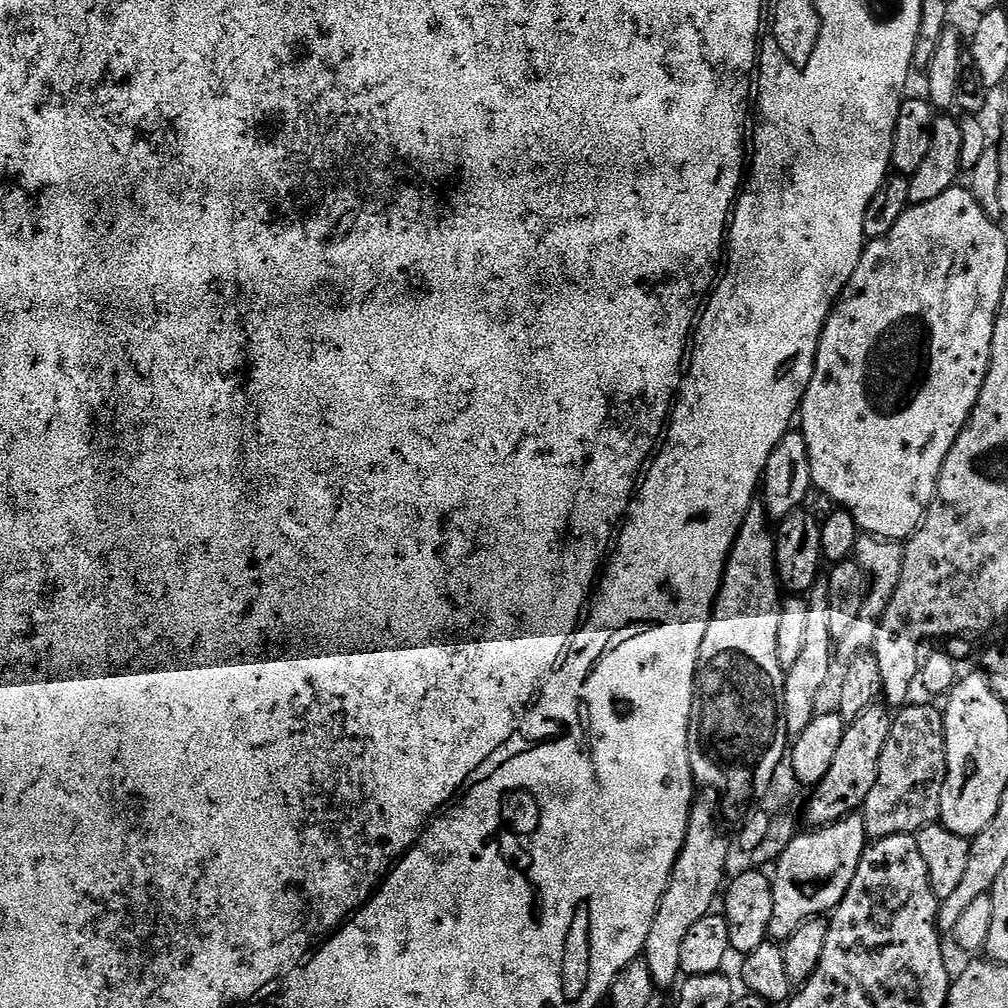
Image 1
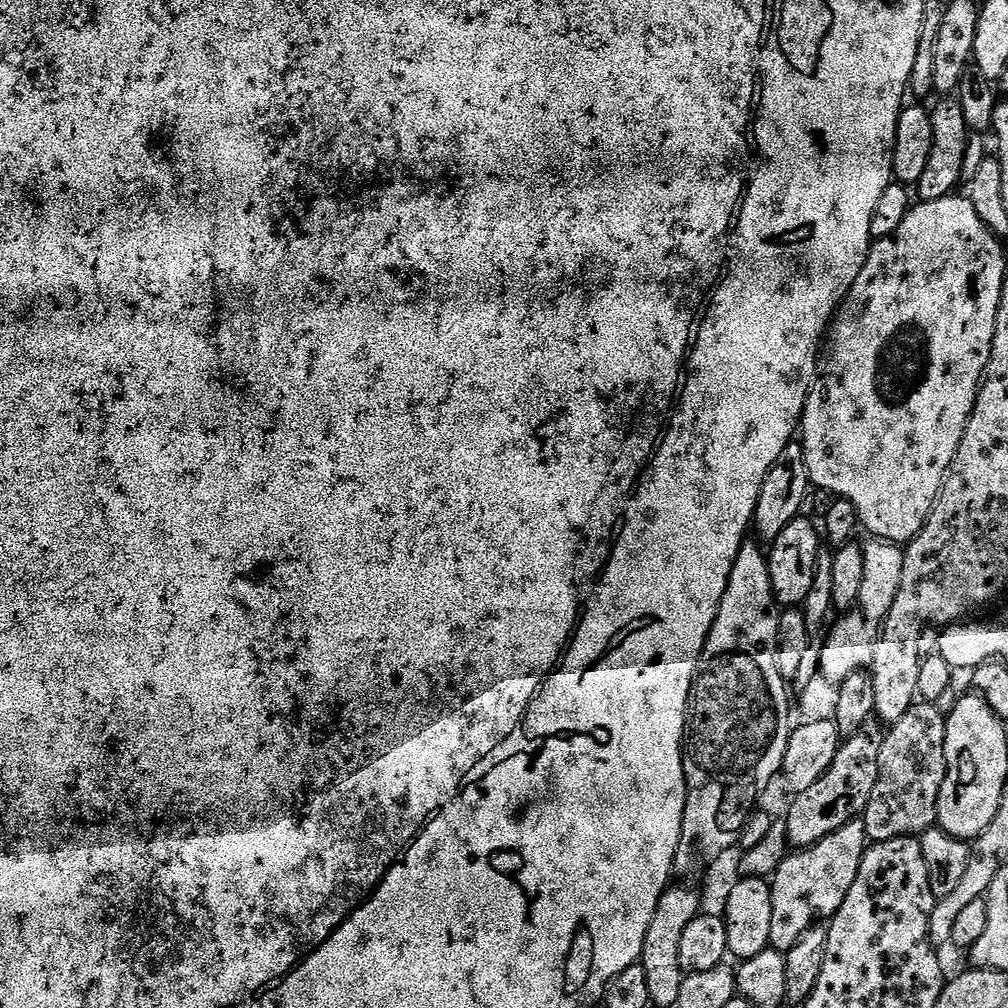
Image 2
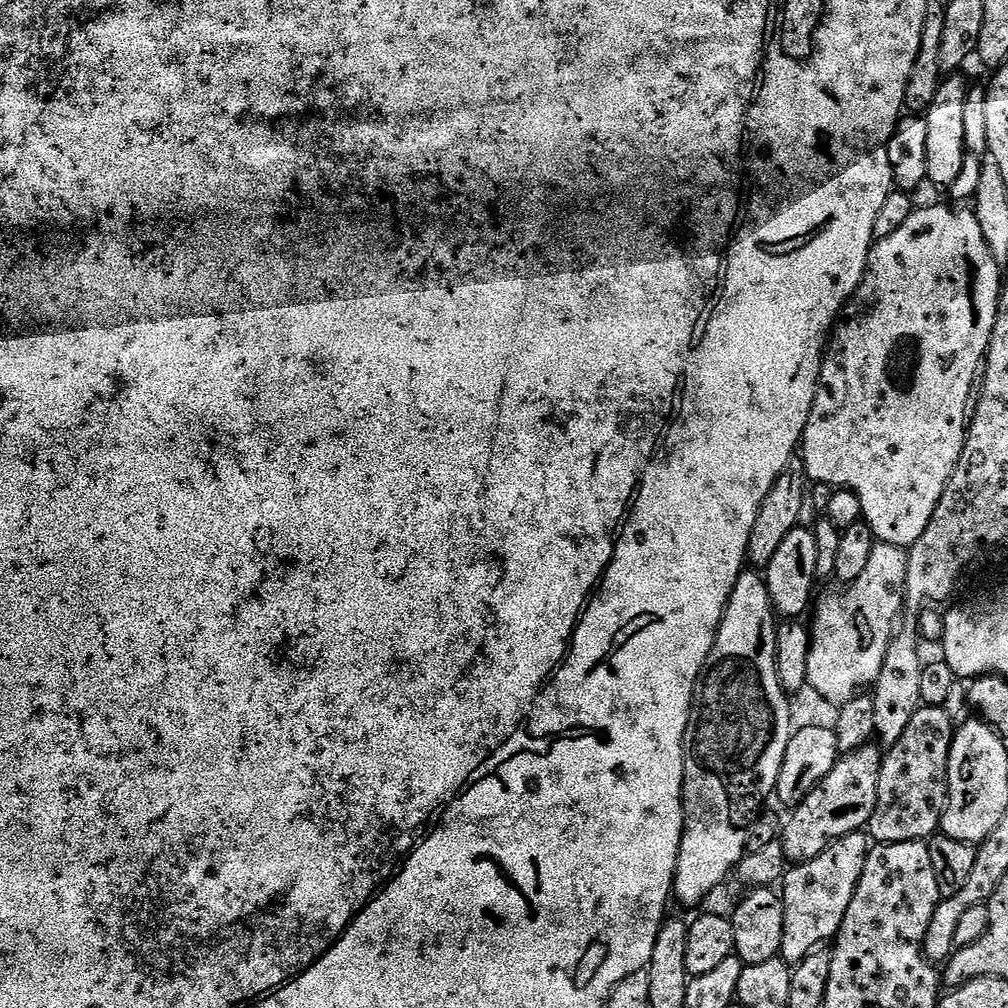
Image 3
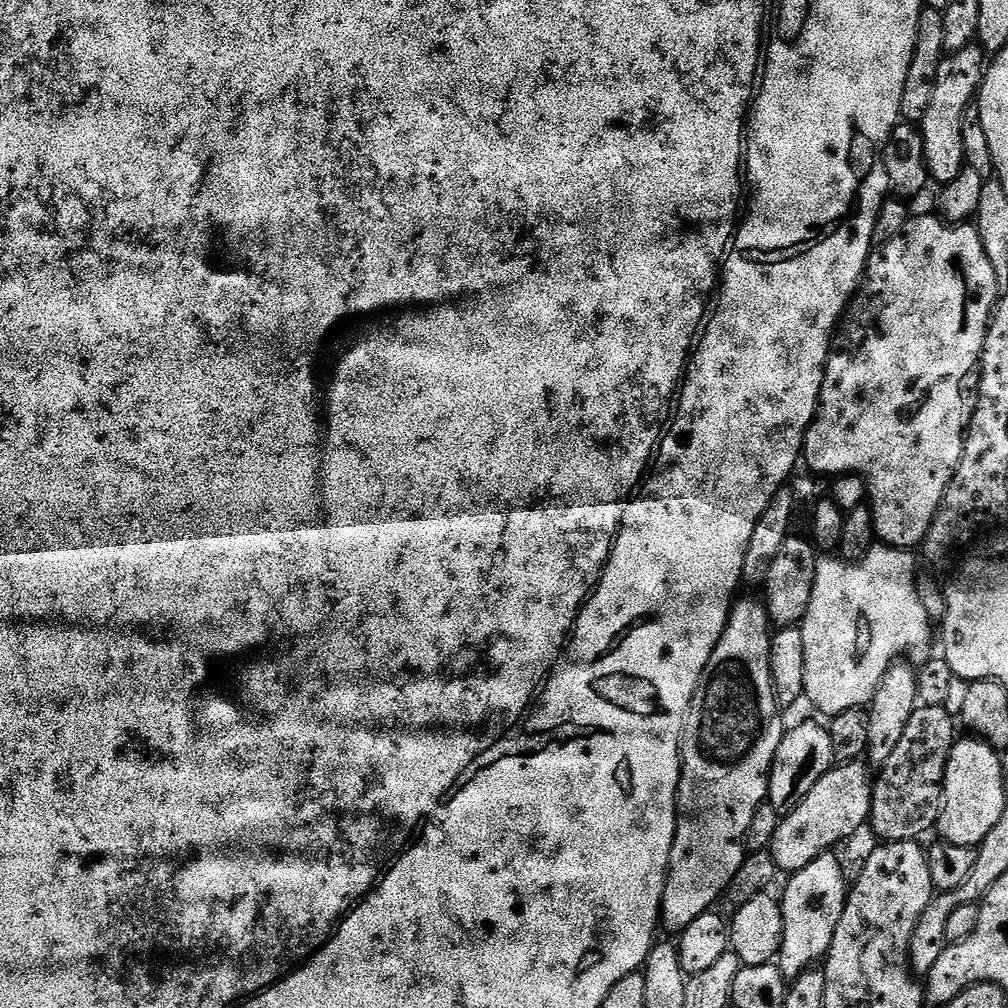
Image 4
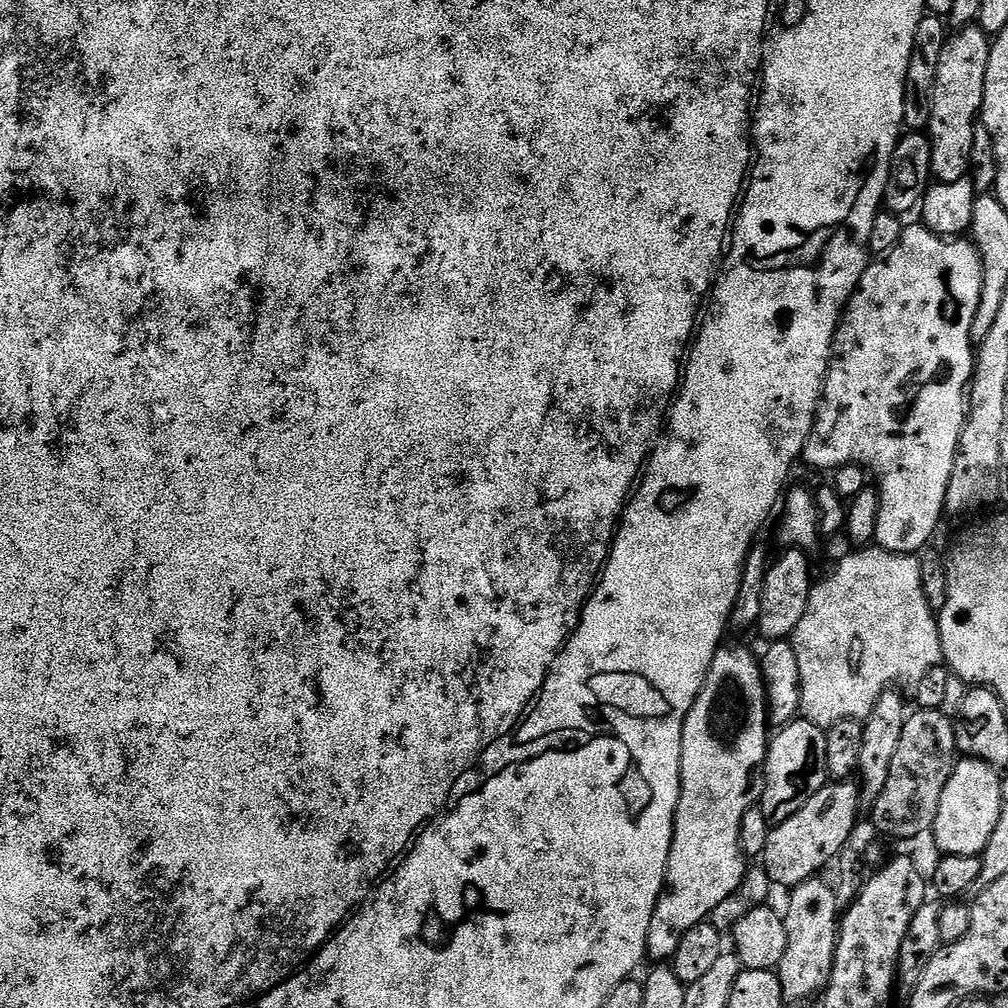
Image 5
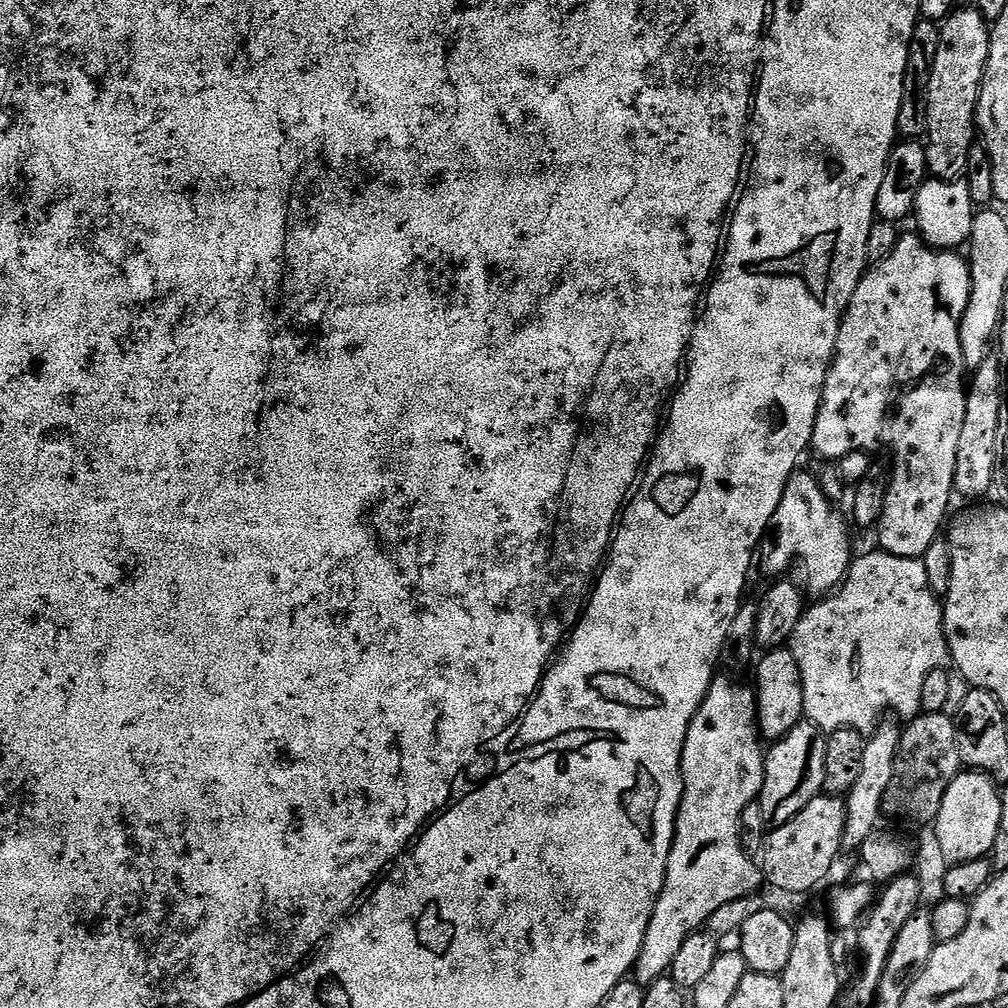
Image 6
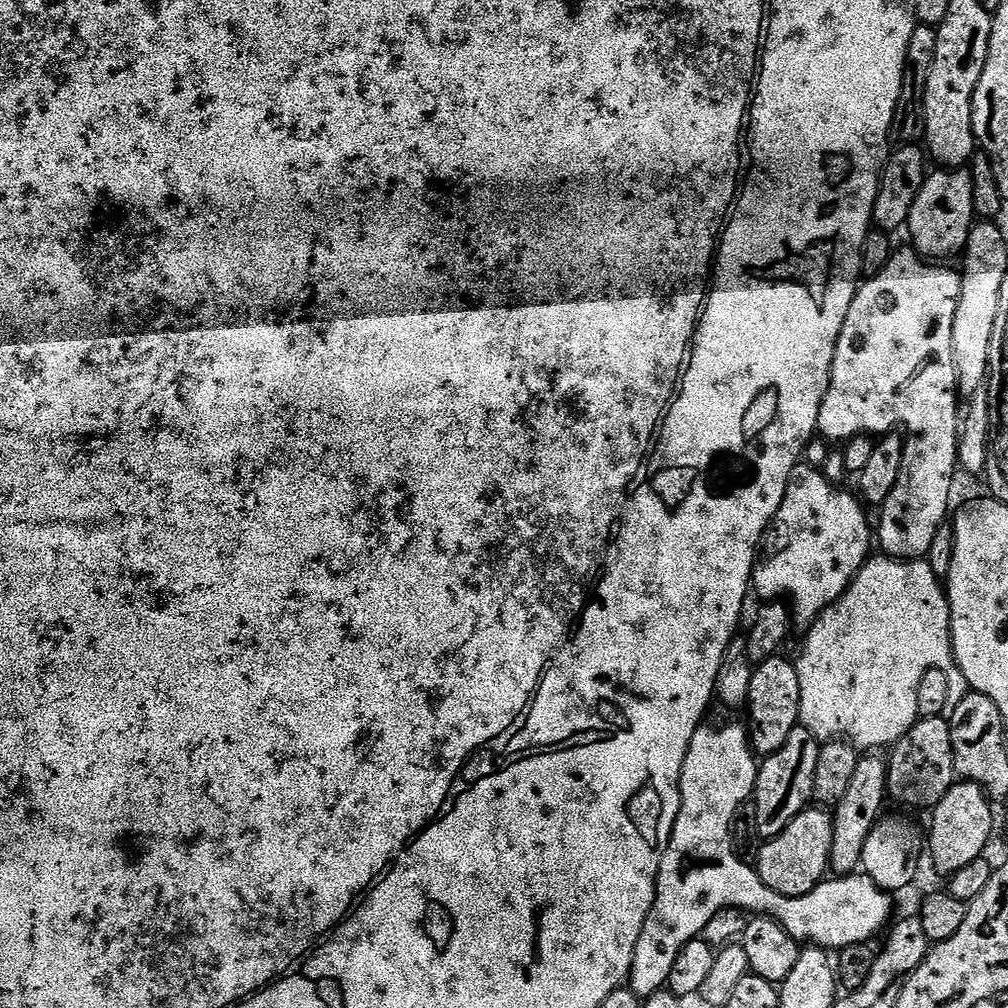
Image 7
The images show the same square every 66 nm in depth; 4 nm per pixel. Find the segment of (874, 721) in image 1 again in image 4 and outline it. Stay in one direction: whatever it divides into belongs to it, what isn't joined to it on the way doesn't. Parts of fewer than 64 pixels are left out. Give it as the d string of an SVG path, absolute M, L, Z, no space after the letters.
M863 759L849 764L837 763L814 782L814 790L781 819L772 839L771 854L781 873L791 874L810 866L820 856L831 853L835 844L848 840L860 827L869 823L872 814L873 773Z

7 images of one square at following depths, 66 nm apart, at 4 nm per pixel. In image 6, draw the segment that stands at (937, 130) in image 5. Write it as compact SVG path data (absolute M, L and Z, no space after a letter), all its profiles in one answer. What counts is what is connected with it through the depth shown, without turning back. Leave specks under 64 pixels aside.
M975 6L957 7L940 24L938 54L932 57L932 77L928 87L928 130L926 162L937 180L959 180L967 173L972 145L977 143L976 107L980 101L980 83L988 65L992 33L989 21Z

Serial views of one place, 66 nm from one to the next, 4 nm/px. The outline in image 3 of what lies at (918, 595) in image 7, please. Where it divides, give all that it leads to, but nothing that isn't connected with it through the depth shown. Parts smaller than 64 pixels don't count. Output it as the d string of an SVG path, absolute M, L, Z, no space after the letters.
M878 542L872 547L870 562L866 562L866 570L862 570L862 574L858 574L858 578L853 584L840 590L844 592L832 592L829 596L821 598L820 605L816 608L816 629L813 627L810 632L807 685L824 695L832 704L837 706L845 704L861 690L875 685L878 674L884 665L888 644L901 619L901 617L899 618L900 611L905 611L906 608L903 591L907 565L908 554L905 549L893 544Z

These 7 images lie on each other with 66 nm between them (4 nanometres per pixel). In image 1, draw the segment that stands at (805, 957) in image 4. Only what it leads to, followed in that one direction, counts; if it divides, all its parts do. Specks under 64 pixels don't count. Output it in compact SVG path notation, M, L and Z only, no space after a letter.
M860 814L808 831L812 832L801 831L794 842L786 846L780 859L775 861L776 873L770 876L774 914L768 934L776 942L789 940L807 920L823 917L837 908L846 890L850 890L854 874L858 874L858 862L862 862L862 854L870 840L864 828L864 817Z

